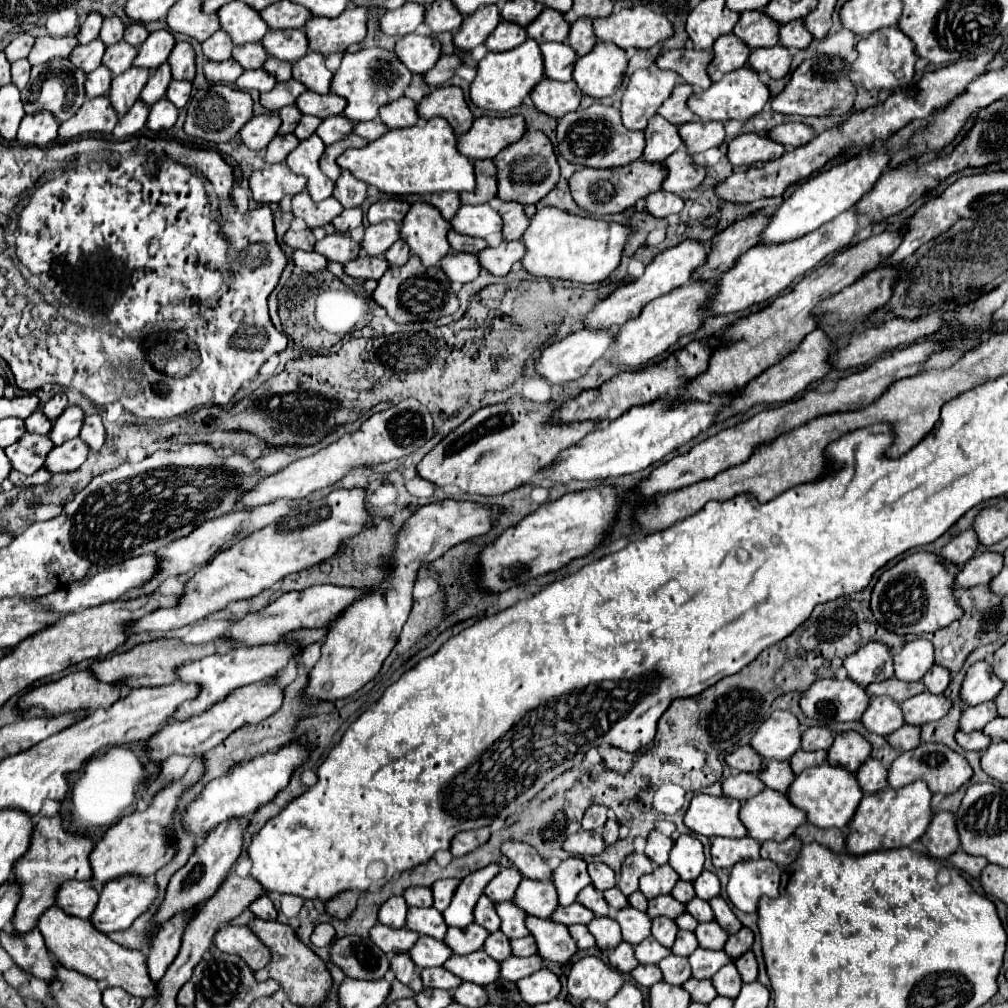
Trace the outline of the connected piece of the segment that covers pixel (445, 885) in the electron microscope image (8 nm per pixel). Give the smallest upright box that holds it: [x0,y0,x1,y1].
[432,879,458,911]

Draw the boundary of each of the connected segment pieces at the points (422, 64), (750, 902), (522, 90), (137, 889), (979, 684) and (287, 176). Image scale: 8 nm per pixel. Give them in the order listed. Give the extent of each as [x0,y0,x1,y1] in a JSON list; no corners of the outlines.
[[394,33,440,73],[726,859,780,913],[470,39,544,111],[90,875,154,933],[960,661,1004,707],[248,163,306,205]]

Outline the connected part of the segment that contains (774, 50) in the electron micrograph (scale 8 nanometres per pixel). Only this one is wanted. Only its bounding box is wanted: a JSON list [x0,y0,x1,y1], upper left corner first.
[746,45,792,79]

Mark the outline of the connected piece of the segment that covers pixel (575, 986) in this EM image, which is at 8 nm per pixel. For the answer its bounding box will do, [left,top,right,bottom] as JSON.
[568,957,624,1003]

